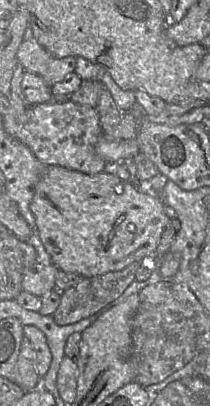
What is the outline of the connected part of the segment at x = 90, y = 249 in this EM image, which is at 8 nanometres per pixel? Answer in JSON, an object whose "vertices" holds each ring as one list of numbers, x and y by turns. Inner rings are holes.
{"vertices":[[47,166,34,188,30,209,35,217,36,230,49,254,52,264,65,273,95,277,120,271,133,262,155,255,161,235,174,213,167,212,155,193,138,189,129,181,105,173,88,175,60,166]]}

